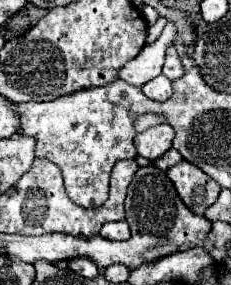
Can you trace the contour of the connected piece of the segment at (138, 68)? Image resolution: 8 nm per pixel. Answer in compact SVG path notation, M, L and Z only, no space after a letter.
M169 20L161 32L161 36L147 44L139 56L135 60L131 60L129 64L125 64L119 72L119 78L123 78L125 82L133 84L133 86L143 86L147 84L151 78L161 74L163 62L165 62L165 52L169 46L175 44L177 38L177 26L173 20Z

